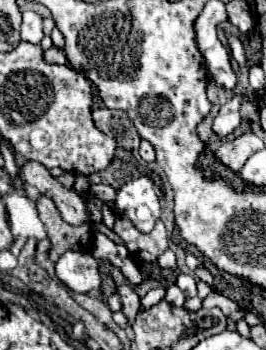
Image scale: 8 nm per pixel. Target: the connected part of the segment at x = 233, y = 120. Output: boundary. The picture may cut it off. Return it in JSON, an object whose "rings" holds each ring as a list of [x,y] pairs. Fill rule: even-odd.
{"rings":[[[234,96],[233,100],[229,100],[229,102],[225,102],[221,106],[221,110],[219,110],[219,114],[217,114],[215,122],[213,122],[215,134],[229,136],[229,134],[233,134],[235,128],[239,128],[239,124],[241,124],[240,108],[243,101],[242,96]]]}

